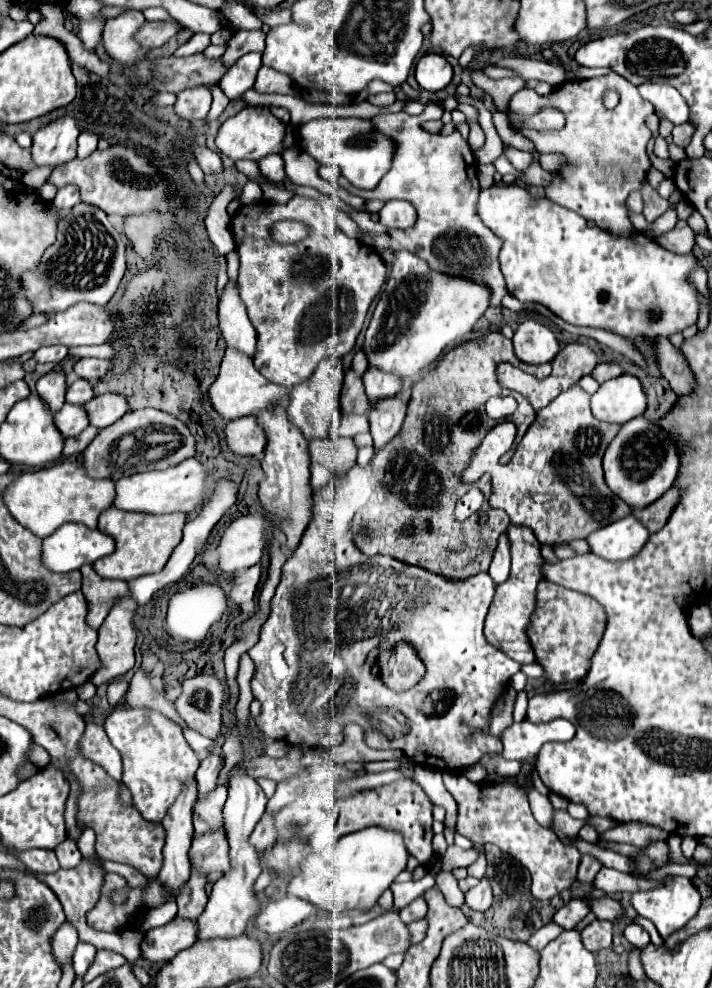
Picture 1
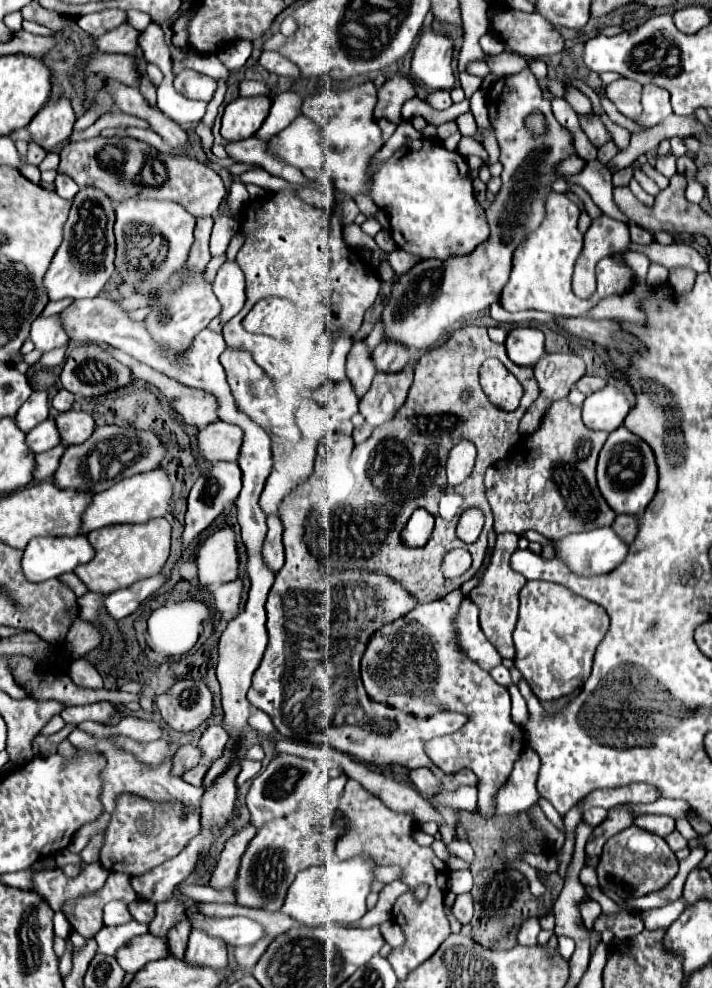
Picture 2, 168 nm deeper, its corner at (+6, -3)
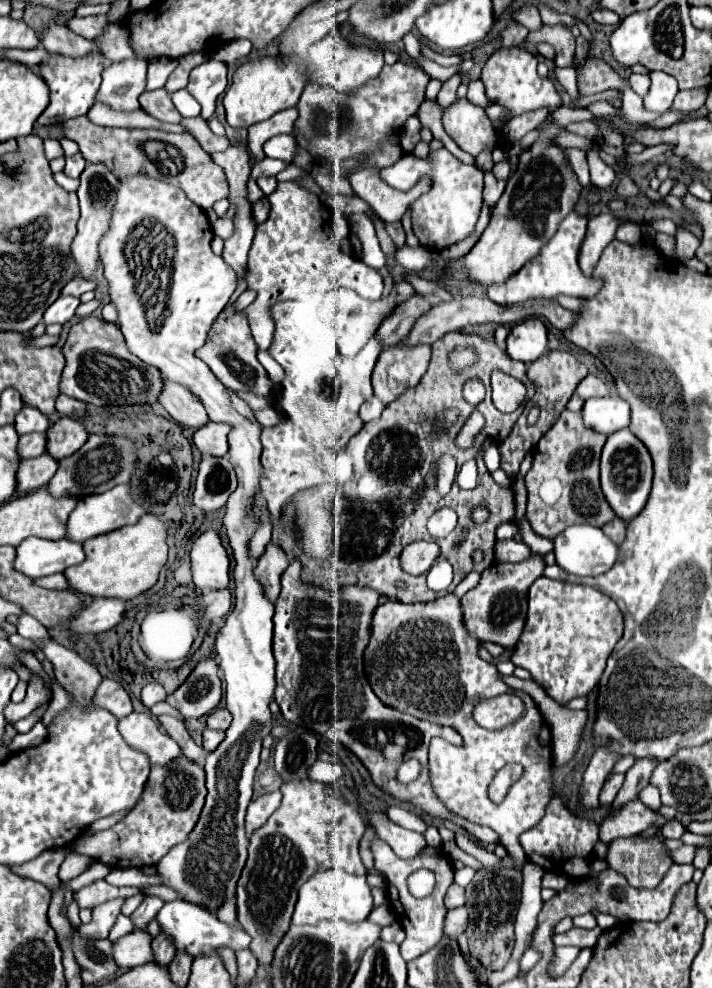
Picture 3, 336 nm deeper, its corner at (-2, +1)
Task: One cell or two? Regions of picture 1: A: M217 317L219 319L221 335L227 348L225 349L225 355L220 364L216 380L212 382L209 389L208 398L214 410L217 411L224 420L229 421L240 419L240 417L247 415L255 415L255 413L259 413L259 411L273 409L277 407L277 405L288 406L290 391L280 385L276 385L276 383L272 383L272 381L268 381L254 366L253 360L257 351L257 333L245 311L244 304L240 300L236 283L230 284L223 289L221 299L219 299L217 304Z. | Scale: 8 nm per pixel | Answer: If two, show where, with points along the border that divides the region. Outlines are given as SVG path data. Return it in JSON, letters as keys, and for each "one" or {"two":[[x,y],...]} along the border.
{"A":{"two":[[227,348],[238,350],[252,360]]}}

